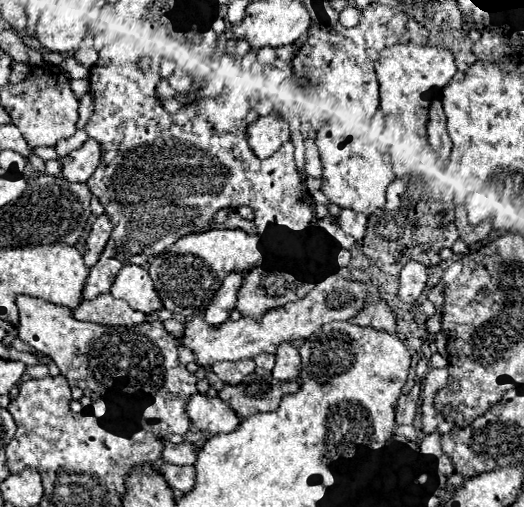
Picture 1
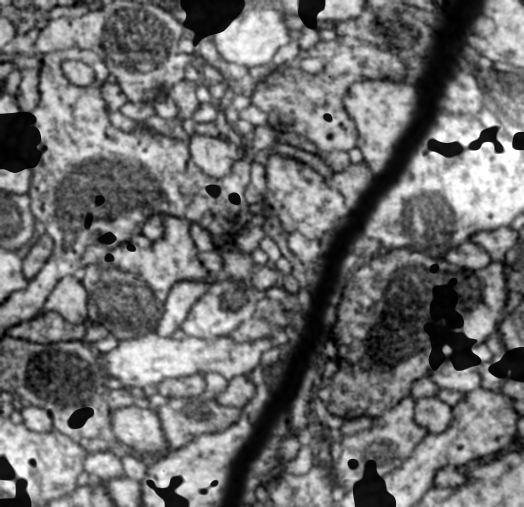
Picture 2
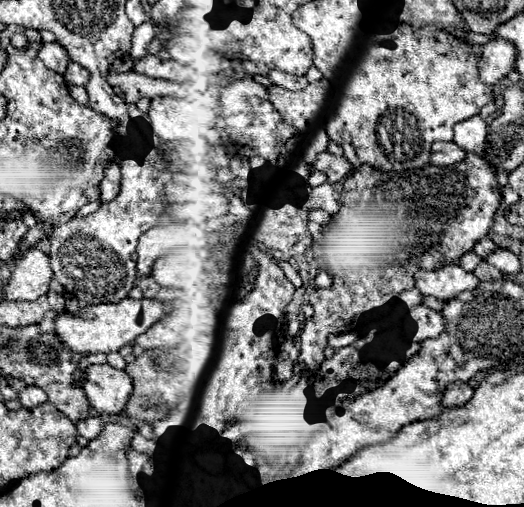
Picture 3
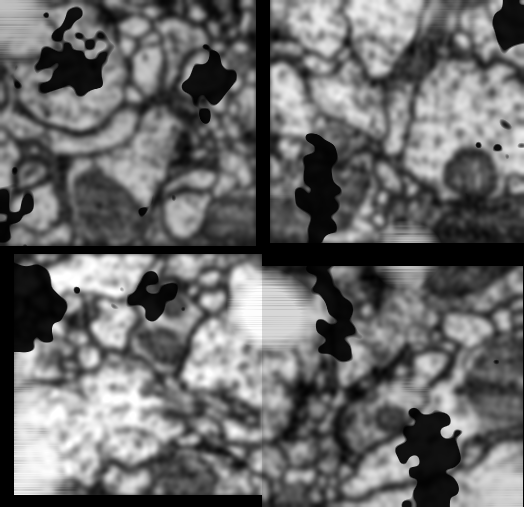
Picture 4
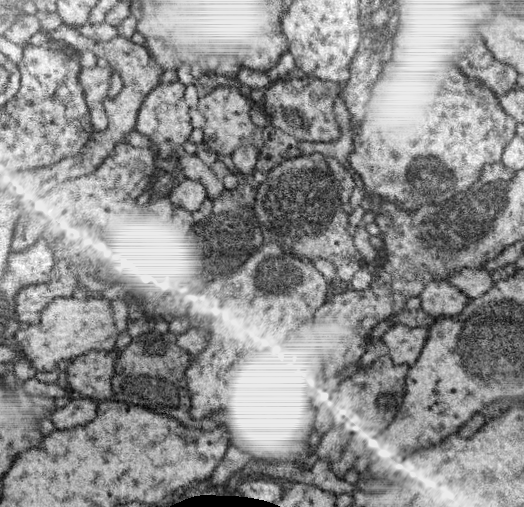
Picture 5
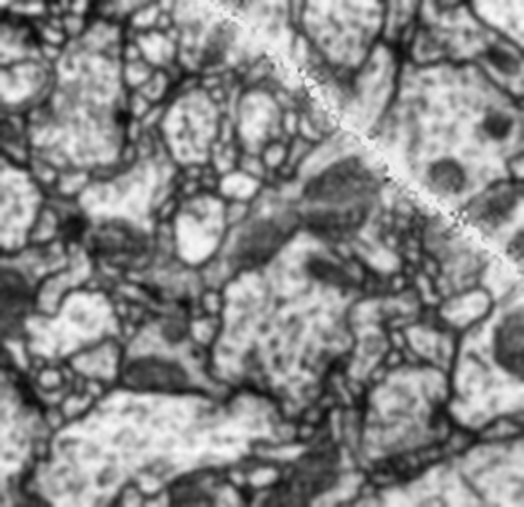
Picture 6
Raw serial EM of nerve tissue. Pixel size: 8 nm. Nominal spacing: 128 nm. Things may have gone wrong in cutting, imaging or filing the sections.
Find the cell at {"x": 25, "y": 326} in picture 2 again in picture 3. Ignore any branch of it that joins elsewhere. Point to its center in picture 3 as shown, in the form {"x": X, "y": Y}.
{"x": 17, "y": 315}

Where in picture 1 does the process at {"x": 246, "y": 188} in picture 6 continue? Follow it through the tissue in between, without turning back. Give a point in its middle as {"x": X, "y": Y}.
{"x": 218, "y": 313}

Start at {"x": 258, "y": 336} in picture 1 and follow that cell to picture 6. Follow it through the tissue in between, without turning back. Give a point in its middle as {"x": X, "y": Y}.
{"x": 85, "y": 319}

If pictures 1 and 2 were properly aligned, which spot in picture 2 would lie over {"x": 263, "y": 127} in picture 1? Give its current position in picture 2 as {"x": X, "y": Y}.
{"x": 207, "y": 145}

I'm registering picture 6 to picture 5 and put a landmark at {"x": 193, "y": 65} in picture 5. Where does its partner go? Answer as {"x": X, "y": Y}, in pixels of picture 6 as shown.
{"x": 228, "y": 63}

